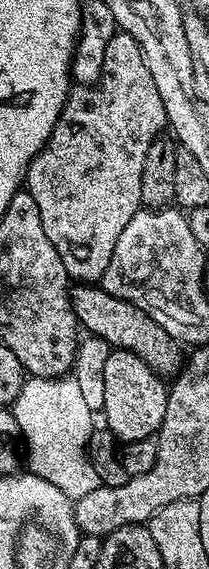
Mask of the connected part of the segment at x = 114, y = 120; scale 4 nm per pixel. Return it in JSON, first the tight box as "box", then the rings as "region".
{"box":[24,30,166,284],"region":[[[121,30],[115,31],[112,42],[108,42],[106,70],[102,74],[101,81],[93,86],[71,87],[70,93],[66,95],[66,104],[62,108],[62,113],[52,134],[45,146],[38,151],[34,161],[31,162],[24,181],[25,191],[30,192],[32,198],[36,198],[36,206],[40,209],[40,222],[44,222],[44,234],[48,234],[48,242],[52,242],[52,246],[56,246],[56,254],[60,254],[60,262],[64,262],[64,270],[70,275],[71,281],[92,284],[101,281],[104,270],[108,270],[108,262],[112,258],[116,238],[120,238],[124,226],[128,226],[128,222],[132,222],[132,218],[143,207],[140,194],[140,174],[144,174],[144,154],[148,154],[148,146],[152,146],[152,142],[163,135],[166,127],[166,110],[164,102],[160,98],[160,90],[156,90],[156,82],[152,80],[152,73],[144,62],[136,38],[132,38],[132,34]]]}

